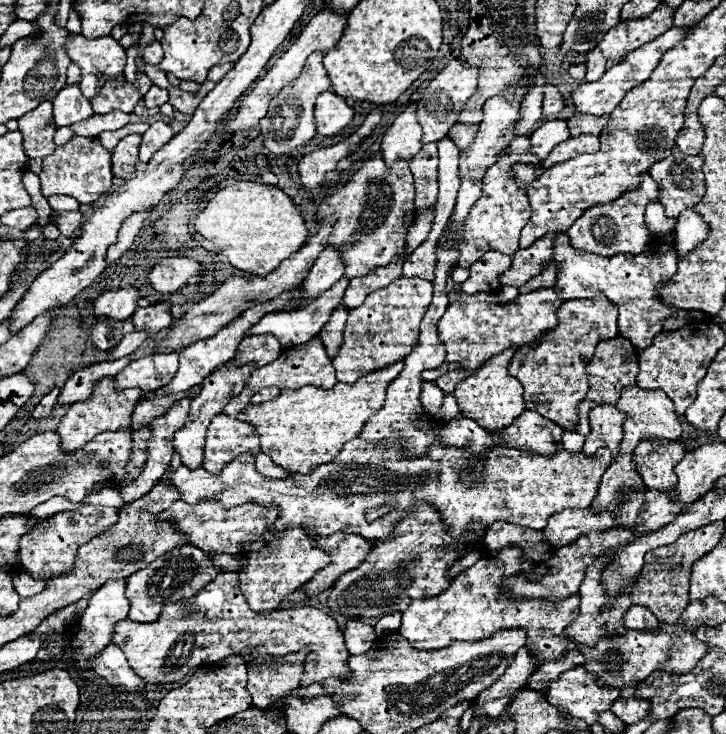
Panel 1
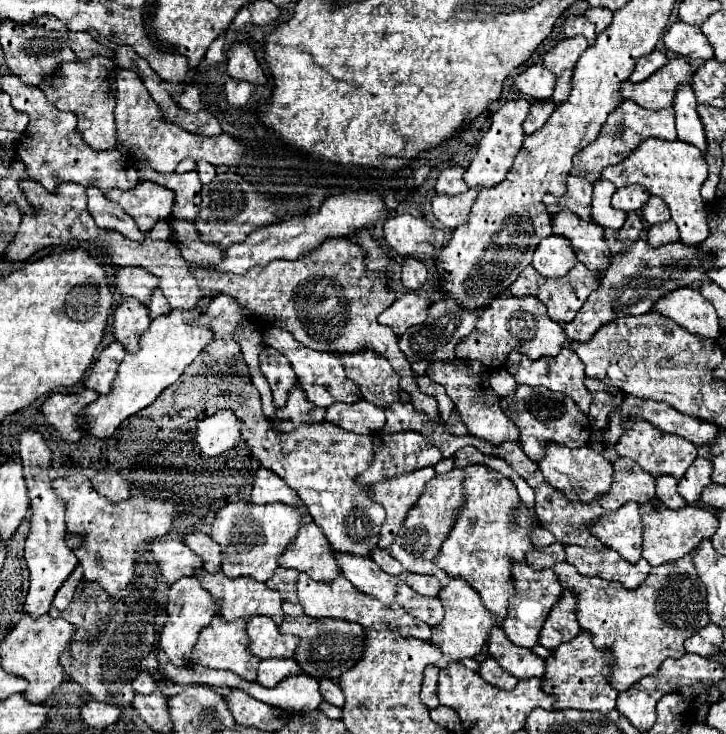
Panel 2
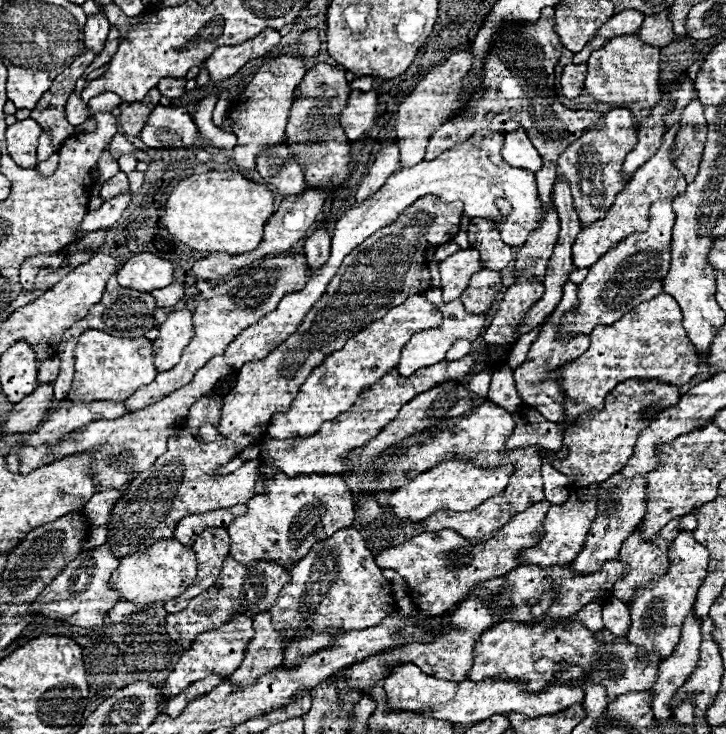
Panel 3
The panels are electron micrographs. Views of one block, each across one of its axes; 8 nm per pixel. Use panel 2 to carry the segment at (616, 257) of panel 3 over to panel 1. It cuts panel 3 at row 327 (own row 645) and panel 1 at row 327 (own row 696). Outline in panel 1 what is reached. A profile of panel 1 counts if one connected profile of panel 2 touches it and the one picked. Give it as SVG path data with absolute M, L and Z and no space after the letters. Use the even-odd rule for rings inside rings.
M602 294L594 300L570 300L564 302L558 312L558 326L550 330L540 344L524 346L510 362L510 374L524 386L526 410L538 412L564 430L572 430L578 424L578 404L588 392L588 362L594 348L602 340L618 336L616 322L618 310Z

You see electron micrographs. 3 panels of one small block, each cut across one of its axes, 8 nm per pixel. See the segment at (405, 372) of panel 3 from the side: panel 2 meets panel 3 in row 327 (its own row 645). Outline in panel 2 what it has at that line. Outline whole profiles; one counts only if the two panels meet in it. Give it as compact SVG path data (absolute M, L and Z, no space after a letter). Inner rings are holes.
M452 578L452 582L440 590L440 600L446 614L444 614L444 620L432 628L430 640L442 648L444 658L438 662L438 666L446 668L450 662L462 662L464 658L474 658L486 644L490 630L494 626L502 626L502 620L492 616L492 612L484 608L480 594L472 590L472 586L466 580L460 580L460 578Z

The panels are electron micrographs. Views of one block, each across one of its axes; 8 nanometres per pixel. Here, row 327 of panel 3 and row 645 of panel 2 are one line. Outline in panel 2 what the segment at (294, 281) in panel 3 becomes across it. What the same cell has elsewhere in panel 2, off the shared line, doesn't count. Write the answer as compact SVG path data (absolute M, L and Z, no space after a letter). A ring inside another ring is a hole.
M214 616L212 622L202 628L198 642L194 644L192 650L192 662L198 666L206 668L216 668L216 670L230 670L238 674L242 680L254 682L256 680L256 668L260 660L248 652L248 632L246 632L246 620L236 620L236 622L226 622L222 616Z

